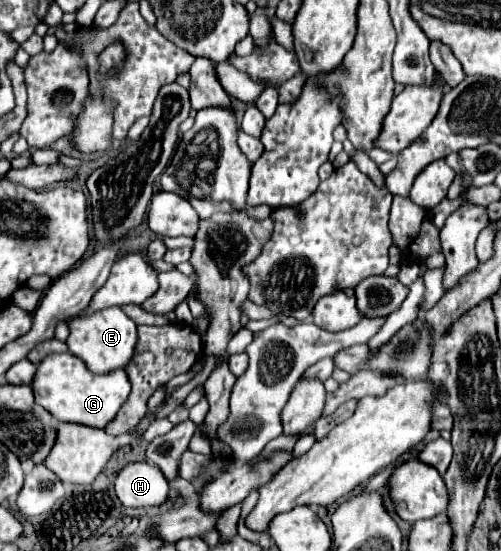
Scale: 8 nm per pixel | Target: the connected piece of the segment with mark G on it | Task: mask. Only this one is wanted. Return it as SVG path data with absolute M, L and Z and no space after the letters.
M54 353L38 365L32 389L36 403L46 407L58 421L104 429L128 399L130 381L124 369L114 371L114 375L94 375L86 363L72 353Z

